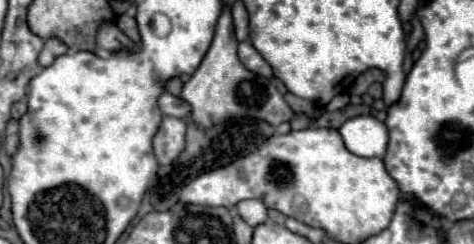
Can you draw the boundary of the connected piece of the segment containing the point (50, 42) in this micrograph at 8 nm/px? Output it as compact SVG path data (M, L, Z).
M47 38L45 46L43 46L41 54L39 54L39 64L49 66L57 56L61 56L65 52L67 52L67 46L59 38Z

